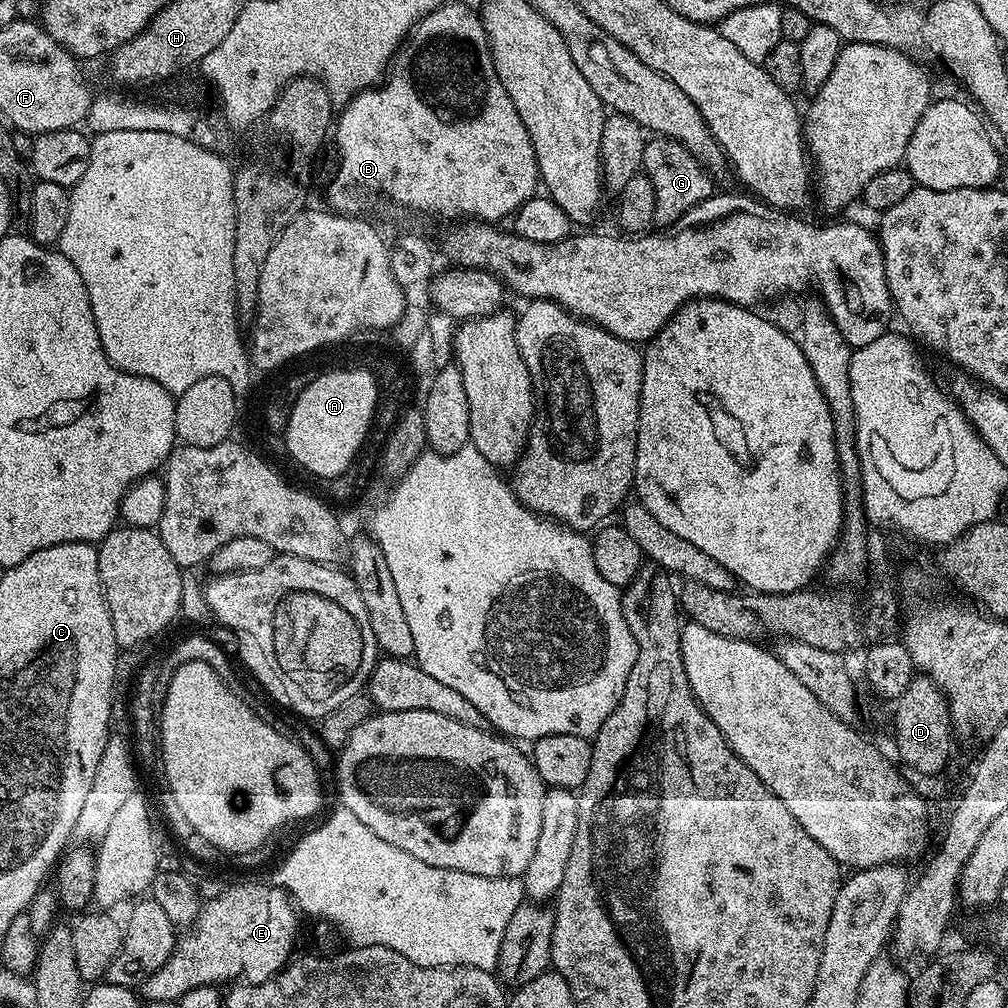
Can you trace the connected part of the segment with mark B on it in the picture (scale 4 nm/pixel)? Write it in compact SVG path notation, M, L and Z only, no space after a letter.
M445 2L433 12L427 12L412 27L399 52L396 53L382 83L375 88L366 88L357 92L352 101L339 109L334 120L334 136L336 132L336 173L328 184L328 204L331 211L341 216L359 217L368 214L372 204L381 200L400 212L421 212L424 216L441 216L448 222L456 222L461 218L471 218L476 222L504 222L522 207L526 201L537 195L540 184L540 171L536 165L534 146L530 142L530 134L526 134L526 126L522 126L522 118L518 118L518 110L514 110L514 102L510 102L510 94L506 94L506 86L498 78L495 58L484 24L475 11L471 12L464 4Z

